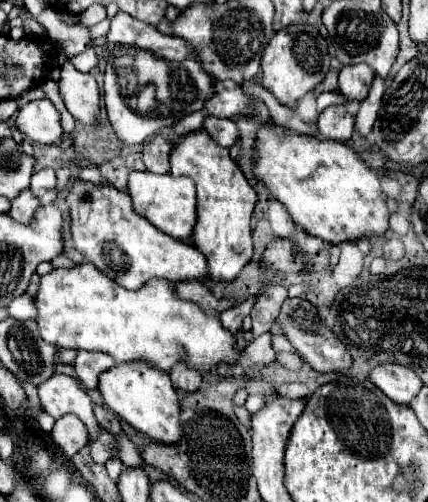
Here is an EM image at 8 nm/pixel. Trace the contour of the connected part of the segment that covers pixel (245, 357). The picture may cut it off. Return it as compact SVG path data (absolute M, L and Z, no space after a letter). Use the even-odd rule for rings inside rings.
M266 333L266 335L260 335L260 337L254 337L250 341L250 345L244 349L240 361L232 367L232 373L234 377L242 377L246 371L250 369L258 369L258 367L264 367L264 365L270 365L276 361L276 349L272 347L272 335Z

